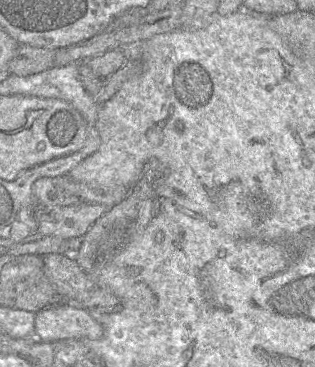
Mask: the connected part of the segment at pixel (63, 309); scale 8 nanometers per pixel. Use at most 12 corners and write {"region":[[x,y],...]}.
{"region":[[67,302],[35,315],[33,339],[100,339],[104,329]]}

